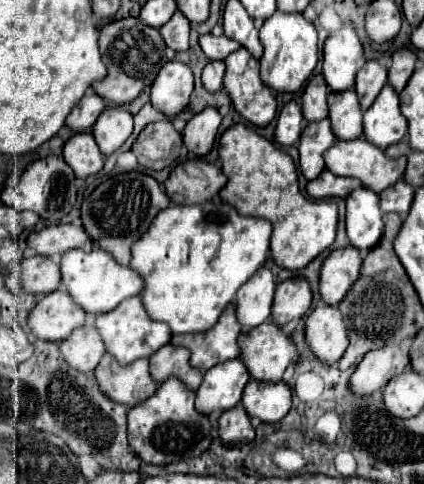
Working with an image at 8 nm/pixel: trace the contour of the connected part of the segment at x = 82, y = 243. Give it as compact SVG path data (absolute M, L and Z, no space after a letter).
M60 223L60 225L44 227L40 231L32 231L28 235L28 245L34 247L38 255L58 257L70 249L90 251L94 247L94 241L84 227L72 223Z

